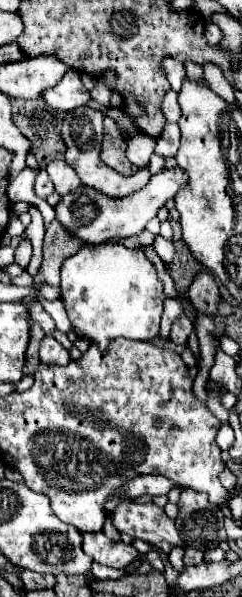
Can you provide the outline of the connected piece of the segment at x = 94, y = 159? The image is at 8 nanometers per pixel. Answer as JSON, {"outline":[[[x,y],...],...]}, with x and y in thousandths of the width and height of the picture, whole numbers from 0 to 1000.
{"outline":[[[376,179],[351,183],[351,193],[335,189],[277,189],[269,203],[260,203],[260,216],[252,216],[252,229],[277,243],[277,256],[269,256],[269,270],[318,286],[326,300],[343,303],[343,310],[368,310],[384,317],[409,317],[417,323],[442,323],[450,330],[508,330],[525,323],[550,323],[550,320],[574,320],[591,310],[607,310],[616,296],[624,296],[624,286],[616,280],[591,280],[574,283],[558,293],[541,296],[508,296],[500,290],[450,283],[409,256],[417,256],[417,240],[426,240],[426,189],[417,186],[393,186]]]}

